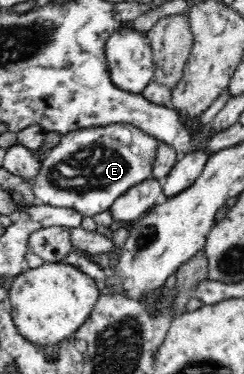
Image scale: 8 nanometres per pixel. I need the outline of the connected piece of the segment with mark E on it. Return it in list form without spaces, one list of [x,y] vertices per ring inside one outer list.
[[[126,123],[66,132],[66,134],[61,134],[58,144],[47,150],[39,159],[37,173],[31,178],[31,192],[42,204],[71,208],[85,217],[93,217],[95,214],[110,209],[116,198],[122,196],[132,186],[153,178],[152,168],[160,142],[161,140],[150,136],[146,131]]]

